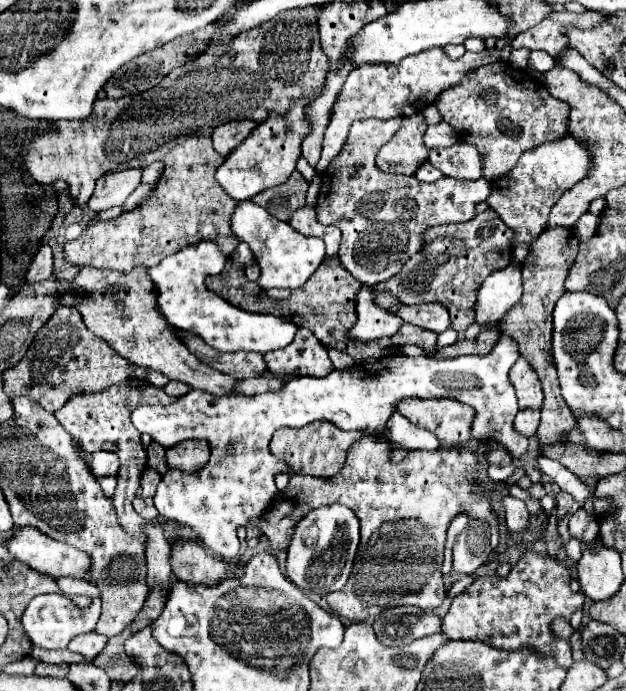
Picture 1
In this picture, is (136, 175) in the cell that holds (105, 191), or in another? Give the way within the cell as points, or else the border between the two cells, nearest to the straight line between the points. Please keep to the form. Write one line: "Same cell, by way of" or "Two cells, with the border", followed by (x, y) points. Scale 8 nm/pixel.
Same cell, by way of (120, 179)

